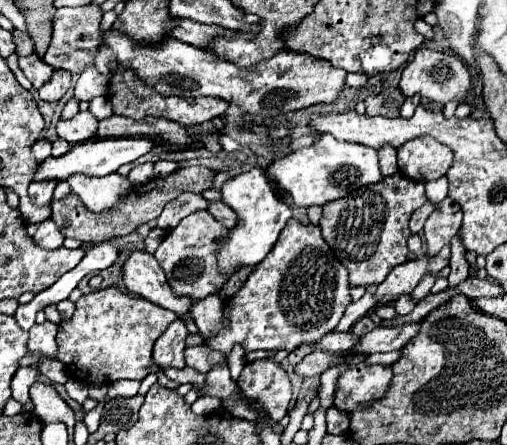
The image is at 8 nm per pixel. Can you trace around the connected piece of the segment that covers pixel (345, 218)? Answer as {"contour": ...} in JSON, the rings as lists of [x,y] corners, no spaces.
{"contour":[[[395,173],[383,177],[379,183],[365,185],[347,197],[323,205],[323,217],[319,221],[323,239],[333,249],[335,257],[347,267],[351,287],[379,285],[393,267],[407,261],[407,239],[411,235],[409,217],[425,201],[425,183]]]}

